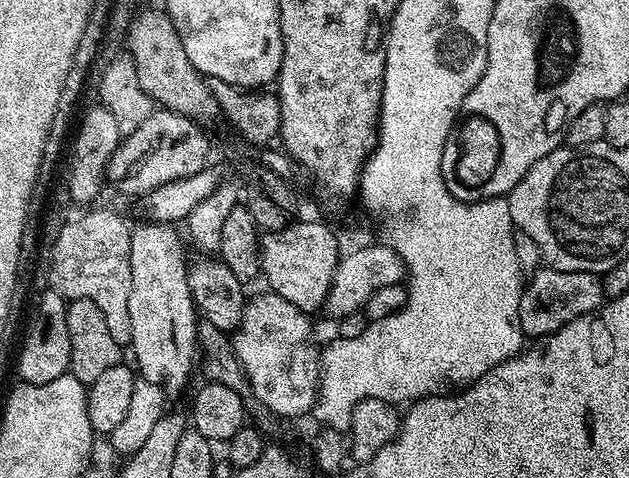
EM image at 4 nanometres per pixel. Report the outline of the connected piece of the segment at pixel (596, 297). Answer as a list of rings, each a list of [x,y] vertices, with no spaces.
[[[543,268],[529,281],[527,278],[518,303],[518,319],[525,338],[528,339],[547,339],[550,334],[556,333],[563,325],[570,324],[574,319],[595,314],[606,301],[604,289],[600,286],[601,278],[597,274]]]

